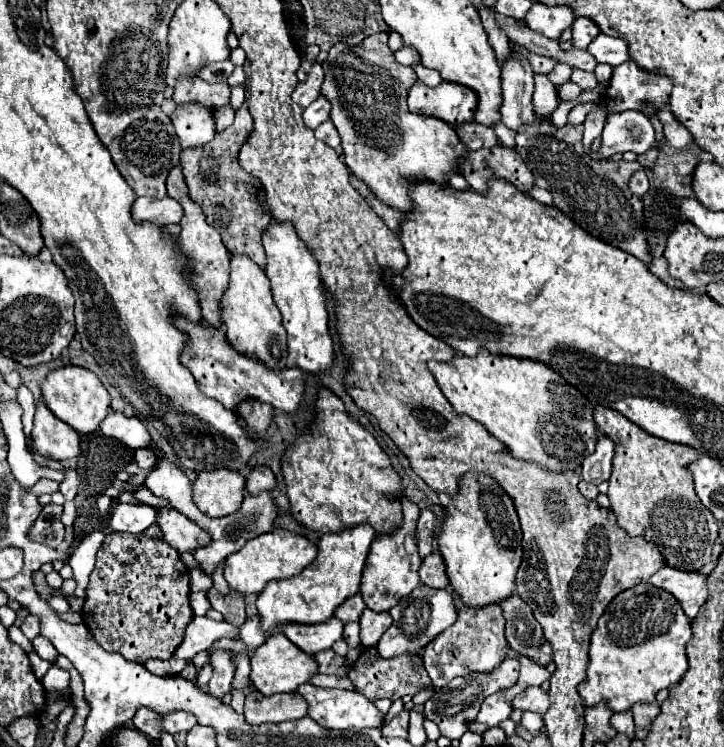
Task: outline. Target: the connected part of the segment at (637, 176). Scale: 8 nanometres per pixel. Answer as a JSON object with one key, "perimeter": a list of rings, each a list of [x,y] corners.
{"perimeter":[[[645,171],[633,173],[631,179],[629,179],[629,191],[631,191],[633,195],[639,195],[639,197],[641,197],[641,195],[647,193],[647,189],[649,189],[649,181],[647,181]]]}

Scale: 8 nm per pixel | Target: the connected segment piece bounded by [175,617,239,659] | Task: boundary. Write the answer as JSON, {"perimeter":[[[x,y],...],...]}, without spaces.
{"perimeter":[[[193,617],[193,621],[187,627],[185,641],[177,647],[175,657],[191,659],[195,653],[209,649],[211,643],[221,637],[239,639],[239,629],[229,625],[227,621],[219,623],[219,621],[211,621],[207,617]]]}

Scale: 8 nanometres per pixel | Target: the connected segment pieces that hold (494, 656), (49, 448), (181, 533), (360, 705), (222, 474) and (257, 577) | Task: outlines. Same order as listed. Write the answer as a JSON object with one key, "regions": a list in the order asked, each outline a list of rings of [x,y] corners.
{"regions":[[[[455,597],[455,609],[457,609],[457,621],[437,635],[425,649],[423,659],[427,673],[435,687],[445,687],[451,679],[465,675],[465,671],[479,671],[487,673],[499,667],[503,659],[507,657],[507,639],[505,639],[505,619],[499,605],[489,605],[483,609],[473,609],[461,603],[459,597]]],[[[43,401],[37,403],[31,439],[35,451],[49,459],[65,461],[79,455],[79,433],[61,419],[57,419]]],[[[159,509],[161,517],[157,525],[163,531],[163,539],[179,553],[193,553],[199,547],[211,543],[211,535],[203,531],[197,523],[191,523],[185,515],[175,509]]],[[[305,683],[297,689],[309,709],[307,715],[327,729],[351,729],[351,727],[381,727],[383,715],[361,693],[343,689],[323,689]]],[[[203,471],[193,483],[193,501],[207,517],[225,517],[241,507],[245,479],[237,471]]],[[[273,529],[269,533],[263,533],[243,545],[237,553],[229,555],[225,559],[225,579],[231,589],[247,593],[261,593],[263,587],[273,579],[287,579],[297,573],[301,573],[317,555],[317,545],[297,533],[291,533],[287,529]]]]}

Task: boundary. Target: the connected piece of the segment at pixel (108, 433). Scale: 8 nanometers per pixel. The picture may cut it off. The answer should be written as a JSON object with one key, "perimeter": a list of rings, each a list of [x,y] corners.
{"perimeter":[[[109,413],[101,421],[99,431],[105,437],[113,437],[131,449],[145,449],[151,445],[151,435],[147,427],[137,417],[125,417],[123,413]]]}

